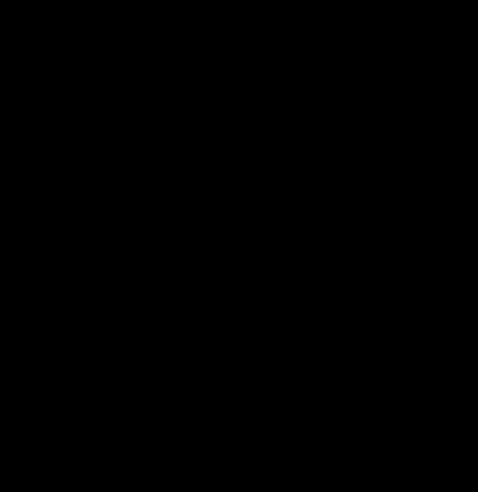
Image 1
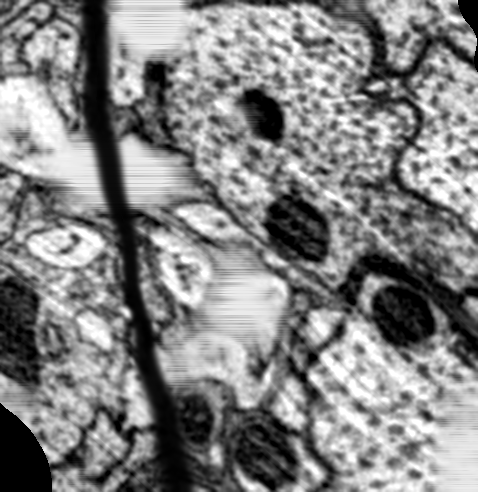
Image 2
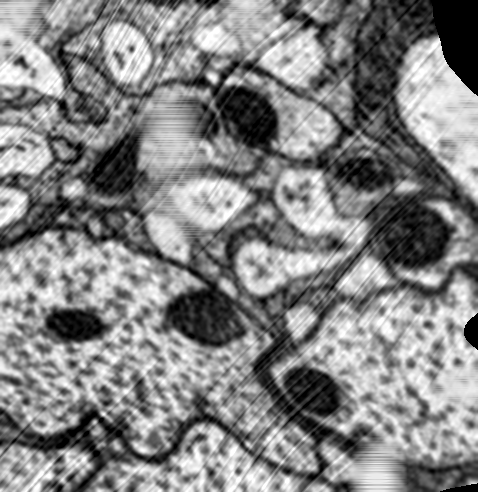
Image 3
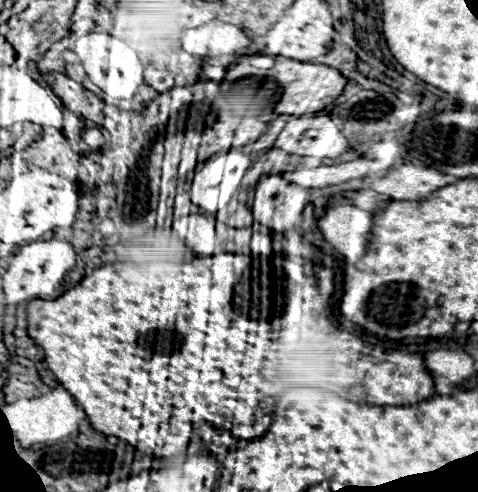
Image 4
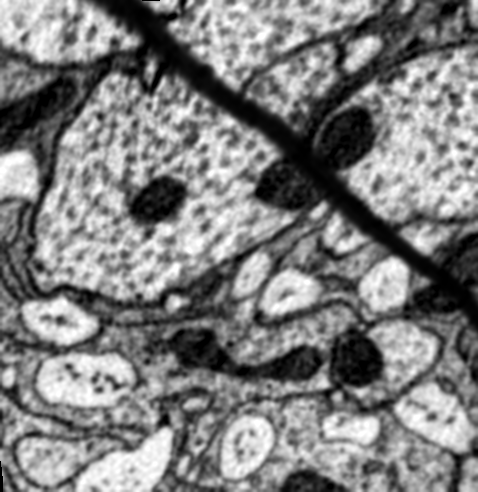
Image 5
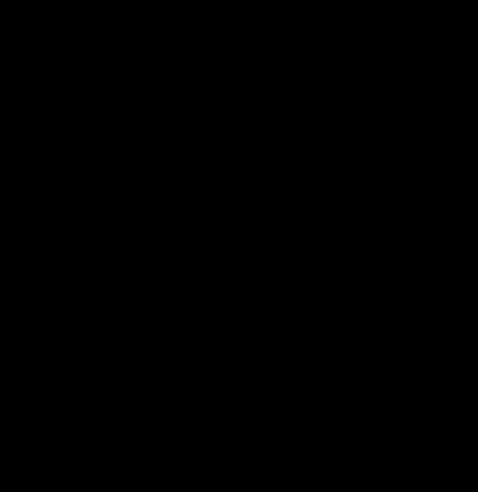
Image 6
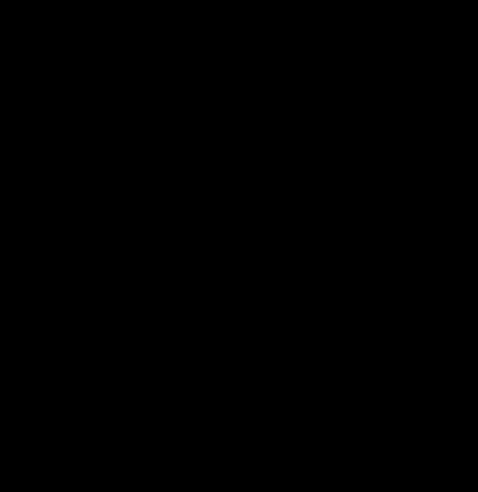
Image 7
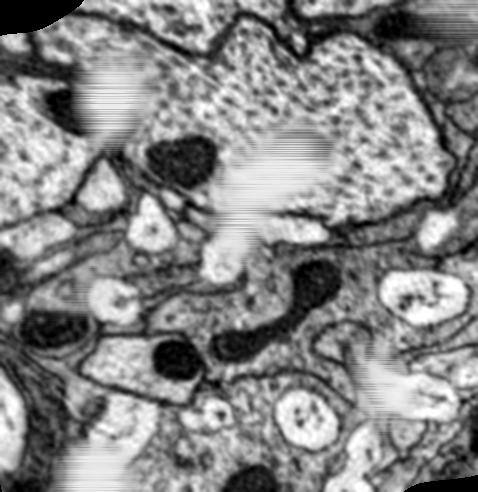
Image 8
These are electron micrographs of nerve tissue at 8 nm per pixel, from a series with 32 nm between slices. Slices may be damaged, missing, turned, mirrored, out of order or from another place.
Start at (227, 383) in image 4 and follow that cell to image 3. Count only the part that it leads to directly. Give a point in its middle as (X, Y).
(54, 333)

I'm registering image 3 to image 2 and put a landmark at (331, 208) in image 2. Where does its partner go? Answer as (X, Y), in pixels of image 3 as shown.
(198, 355)

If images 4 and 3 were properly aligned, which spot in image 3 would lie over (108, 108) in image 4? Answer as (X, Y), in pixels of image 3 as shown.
(112, 90)

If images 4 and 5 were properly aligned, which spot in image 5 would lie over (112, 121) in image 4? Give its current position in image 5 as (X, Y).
(219, 405)

